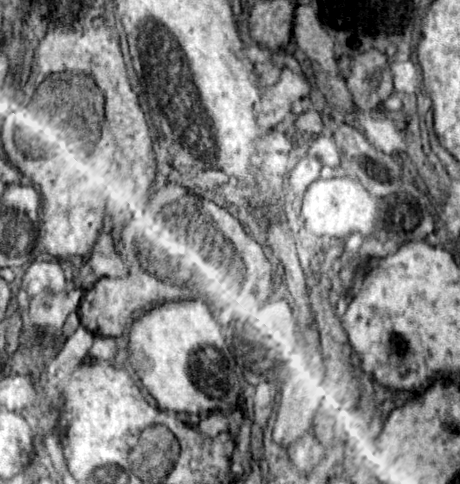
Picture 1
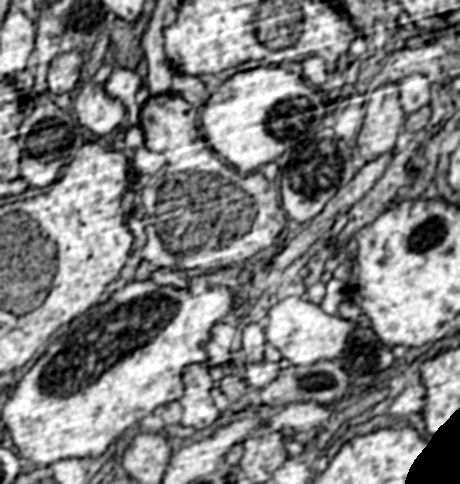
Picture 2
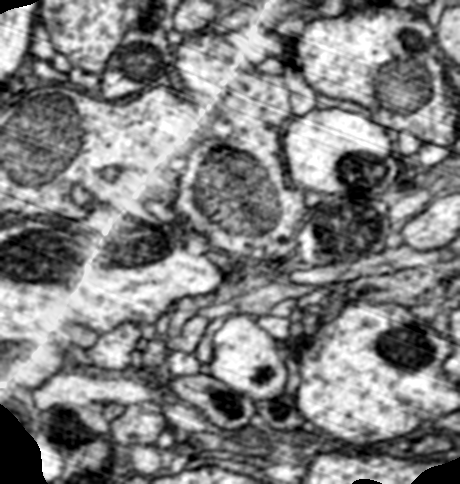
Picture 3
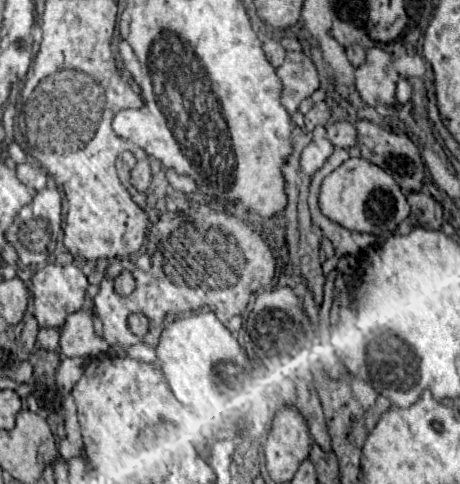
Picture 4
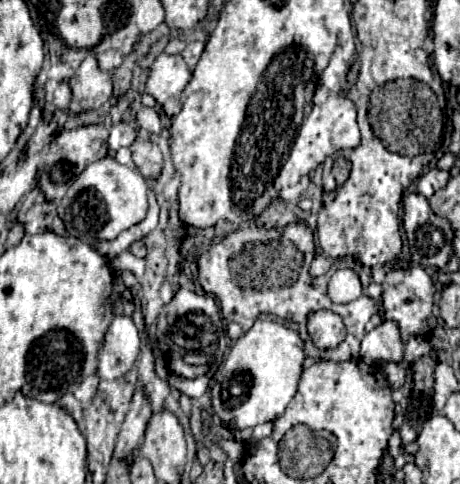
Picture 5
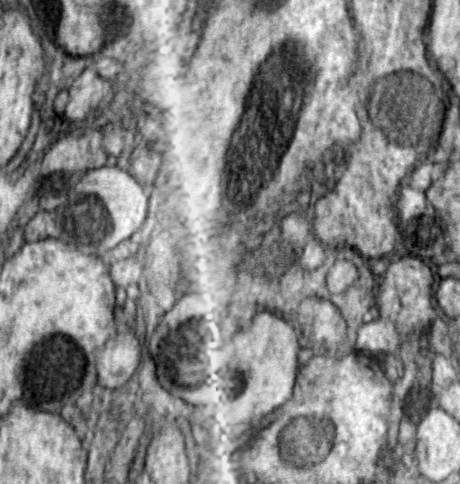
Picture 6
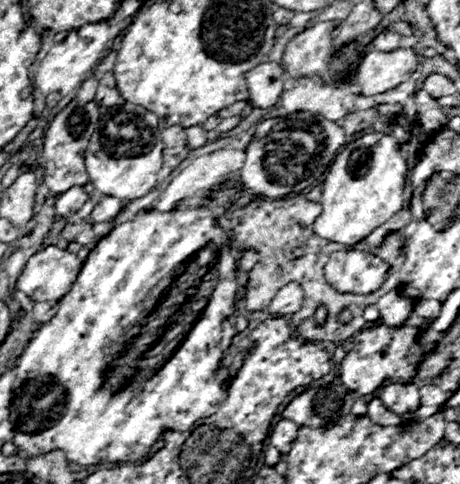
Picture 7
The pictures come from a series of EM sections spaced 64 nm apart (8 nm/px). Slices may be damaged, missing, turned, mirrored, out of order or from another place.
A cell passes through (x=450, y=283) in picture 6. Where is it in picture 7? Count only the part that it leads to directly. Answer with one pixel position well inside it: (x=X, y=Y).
(x=401, y=399)

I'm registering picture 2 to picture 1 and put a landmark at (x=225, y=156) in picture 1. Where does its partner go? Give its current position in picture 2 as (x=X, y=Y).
(x=175, y=315)

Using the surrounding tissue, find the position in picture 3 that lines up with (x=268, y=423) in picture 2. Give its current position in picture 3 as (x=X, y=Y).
(x=158, y=402)

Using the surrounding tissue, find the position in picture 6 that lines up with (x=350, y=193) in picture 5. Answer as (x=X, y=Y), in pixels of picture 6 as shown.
(x=349, y=185)

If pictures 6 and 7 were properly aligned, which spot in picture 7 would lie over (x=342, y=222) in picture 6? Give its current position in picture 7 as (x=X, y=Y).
(x=279, y=344)

